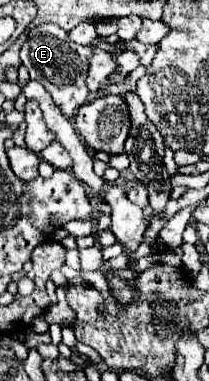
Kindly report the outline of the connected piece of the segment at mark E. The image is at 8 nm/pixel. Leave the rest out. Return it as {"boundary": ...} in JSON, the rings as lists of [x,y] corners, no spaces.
{"boundary":[[[37,26],[29,30],[27,40],[21,46],[21,62],[29,70],[31,80],[37,80],[45,86],[45,90],[51,94],[59,110],[71,118],[79,106],[87,102],[87,86],[85,86],[85,76],[89,68],[89,56],[91,56],[91,46],[79,46],[69,40],[69,34],[55,26]]]}

